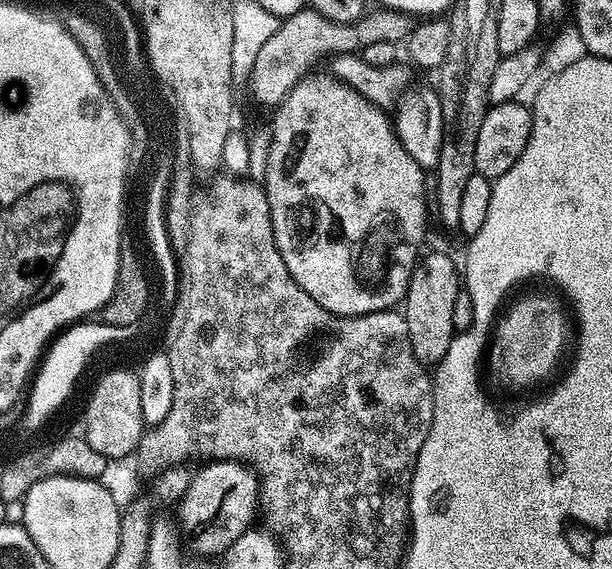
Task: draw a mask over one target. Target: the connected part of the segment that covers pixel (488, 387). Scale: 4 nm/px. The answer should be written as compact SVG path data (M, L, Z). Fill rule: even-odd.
M552 275L518 277L504 289L492 311L484 343L476 357L474 383L478 385L486 403L500 413L502 419L516 419L520 411L550 397L572 375L580 353L582 333L578 299L574 299L558 279Z

